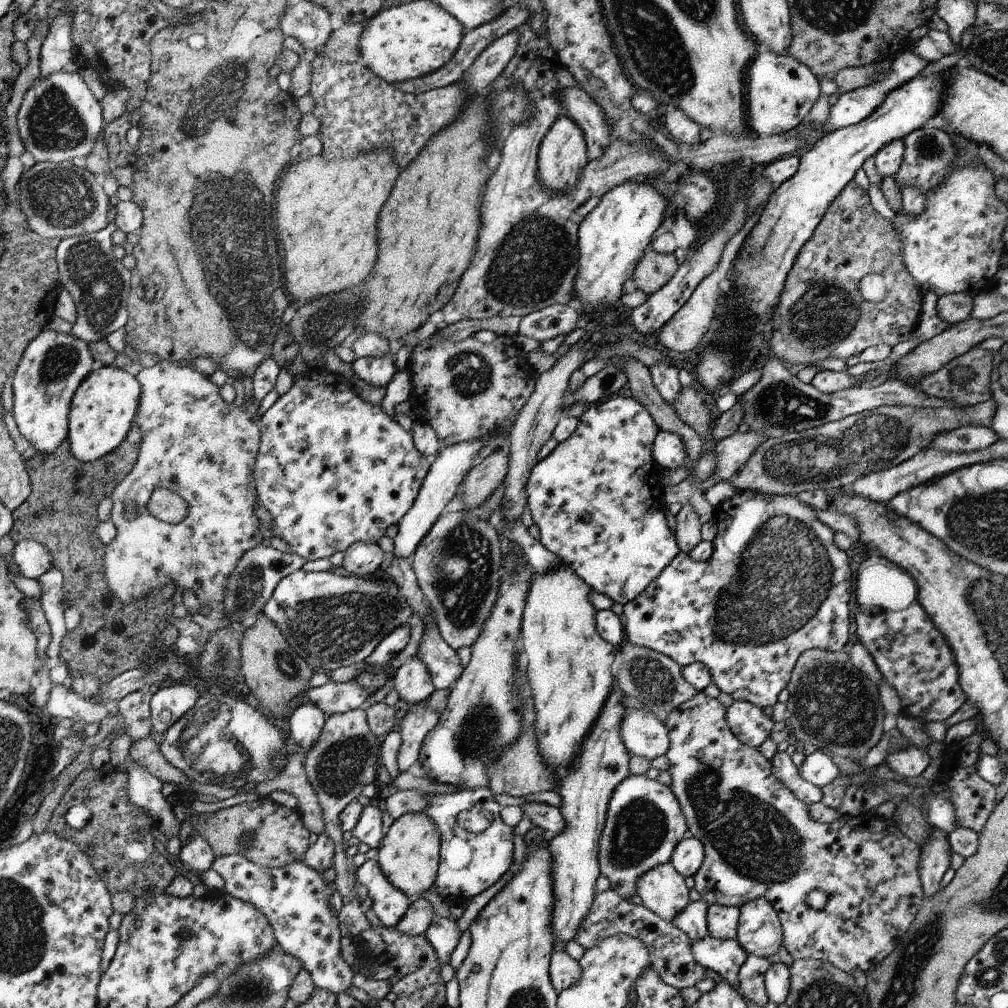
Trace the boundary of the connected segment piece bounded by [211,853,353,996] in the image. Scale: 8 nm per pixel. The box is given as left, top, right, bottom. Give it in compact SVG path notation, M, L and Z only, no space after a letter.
M242 853L216 857L211 868L224 879L224 892L253 904L265 913L277 934L280 949L301 961L301 966L310 973L316 987L329 990L337 996L338 992L347 992L347 988L353 986L352 970L340 953L340 919L330 907L330 897L337 892L334 881L328 882L321 872L306 866L302 861L294 861L283 867L264 868L254 864Z

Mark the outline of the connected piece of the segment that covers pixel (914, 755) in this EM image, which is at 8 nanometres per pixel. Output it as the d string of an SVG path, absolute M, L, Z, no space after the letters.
M908 744L905 749L901 749L894 754L887 756L887 764L898 778L912 778L926 773L926 767L930 764L930 756L926 750L918 749L914 744Z

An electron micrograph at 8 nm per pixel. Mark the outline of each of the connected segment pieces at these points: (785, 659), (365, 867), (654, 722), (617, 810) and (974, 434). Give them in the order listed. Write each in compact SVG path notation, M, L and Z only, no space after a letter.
M746 489L722 501L713 512L716 516L713 520L717 533L711 542L714 546L712 556L706 562L698 562L692 560L688 553L680 551L634 600L623 606L623 615L626 617L626 638L633 645L652 649L675 660L681 667L696 661L704 664L711 672L714 684L722 692L730 694L735 701L746 701L763 710L766 706L773 707L778 702L778 694L787 688L795 662L804 652L810 649L842 651L853 643L853 637L850 635L850 608L848 607L848 600L852 596L850 558L845 550L834 543L833 528L818 518L812 505L799 501L795 495L779 495Z
M374 859L365 860L363 865L357 868L355 876L366 886L367 896L372 900L371 909L376 913L382 926L395 928L396 923L403 918L411 905L410 899L390 884L379 862Z
M628 708L621 732L628 746L630 757L644 756L653 761L667 754L670 748L669 730L661 722L660 716L648 714L646 709L648 708L644 710Z
M629 774L613 792L603 828L598 862L612 890L623 899L637 894L637 880L654 867L670 862L674 848L684 838L686 819L672 789L646 775Z
M962 425L951 431L941 432L930 447L948 452L967 453L992 446L1001 436L992 427Z

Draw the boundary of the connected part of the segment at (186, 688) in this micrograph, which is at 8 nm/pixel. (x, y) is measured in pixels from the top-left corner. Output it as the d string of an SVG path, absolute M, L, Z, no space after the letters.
M176 682L151 696L151 734L164 734L200 698L192 686Z

